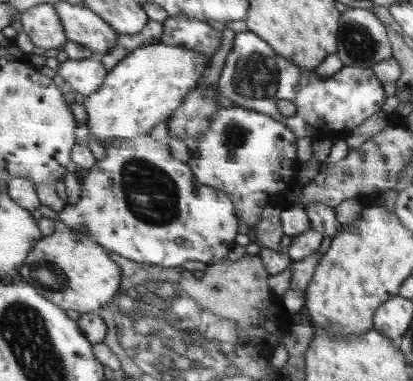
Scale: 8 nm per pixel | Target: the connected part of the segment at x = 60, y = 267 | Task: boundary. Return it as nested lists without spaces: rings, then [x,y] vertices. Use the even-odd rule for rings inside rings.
[[[47,205],[39,207],[37,214],[40,218],[53,219],[58,226],[56,233],[45,236],[29,255],[22,269],[25,281],[36,286],[49,301],[81,314],[99,312],[106,304],[112,303],[125,288],[123,266],[111,257],[110,250],[93,236],[72,229],[59,218],[59,212]]]

